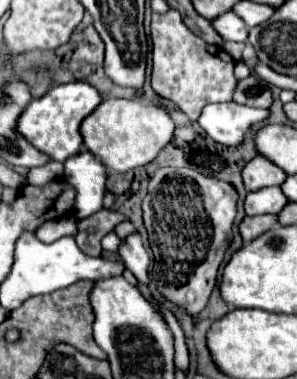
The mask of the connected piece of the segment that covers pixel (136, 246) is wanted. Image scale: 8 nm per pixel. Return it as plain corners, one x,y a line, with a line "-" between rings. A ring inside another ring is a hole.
130,235
128,239
122,241
120,257
122,257
126,269
130,269
140,283
144,283
144,285
150,283
150,273
148,273
150,259
148,259
148,253
142,245
140,235

